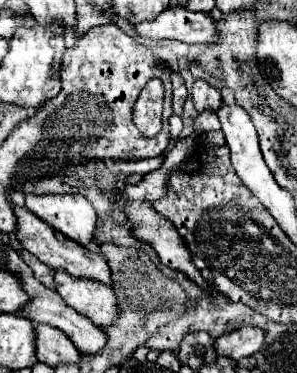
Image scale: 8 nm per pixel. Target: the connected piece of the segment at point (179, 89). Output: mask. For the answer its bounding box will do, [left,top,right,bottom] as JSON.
[174,72,188,114]

